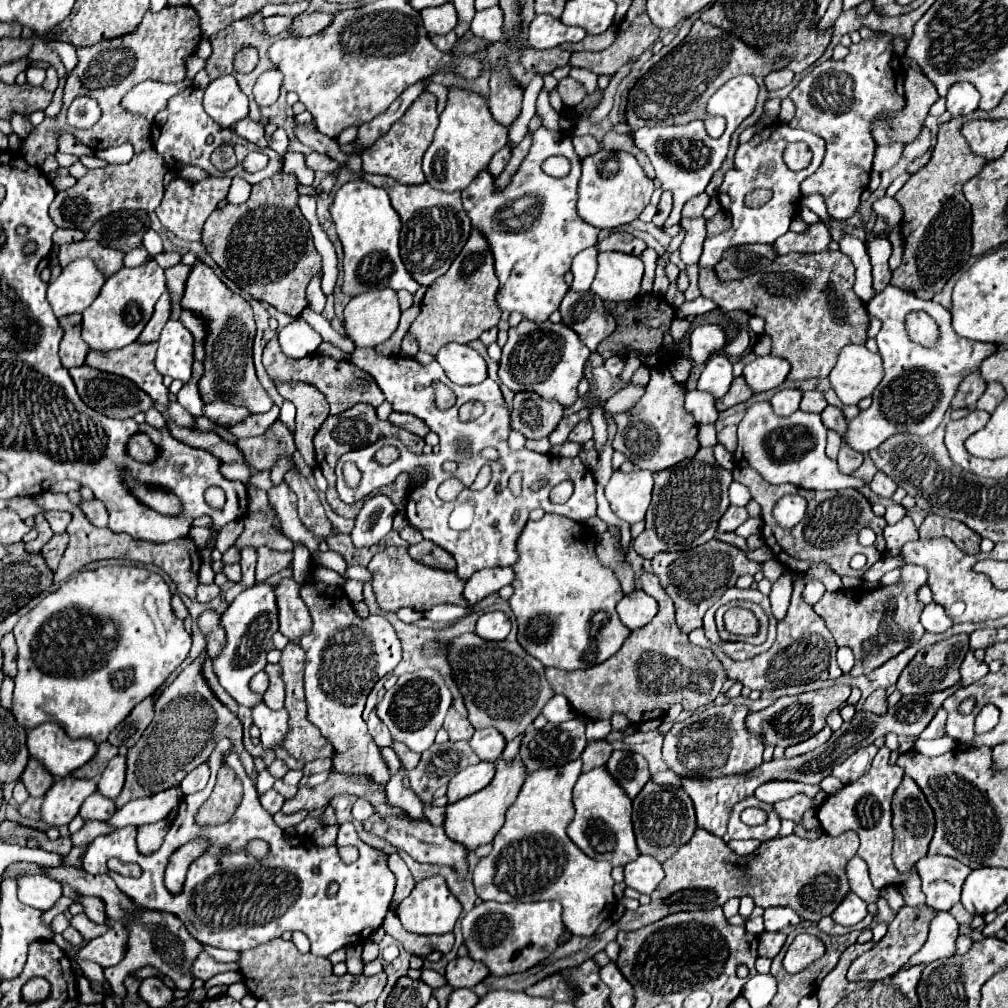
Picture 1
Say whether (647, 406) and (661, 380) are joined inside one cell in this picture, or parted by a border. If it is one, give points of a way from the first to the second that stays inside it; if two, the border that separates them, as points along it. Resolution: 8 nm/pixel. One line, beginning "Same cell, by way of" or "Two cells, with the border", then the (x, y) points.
Same cell, by way of (656, 393)

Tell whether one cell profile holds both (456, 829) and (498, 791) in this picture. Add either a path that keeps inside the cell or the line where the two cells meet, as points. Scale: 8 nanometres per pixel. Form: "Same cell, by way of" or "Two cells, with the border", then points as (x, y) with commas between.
Same cell, by way of (476, 814)

